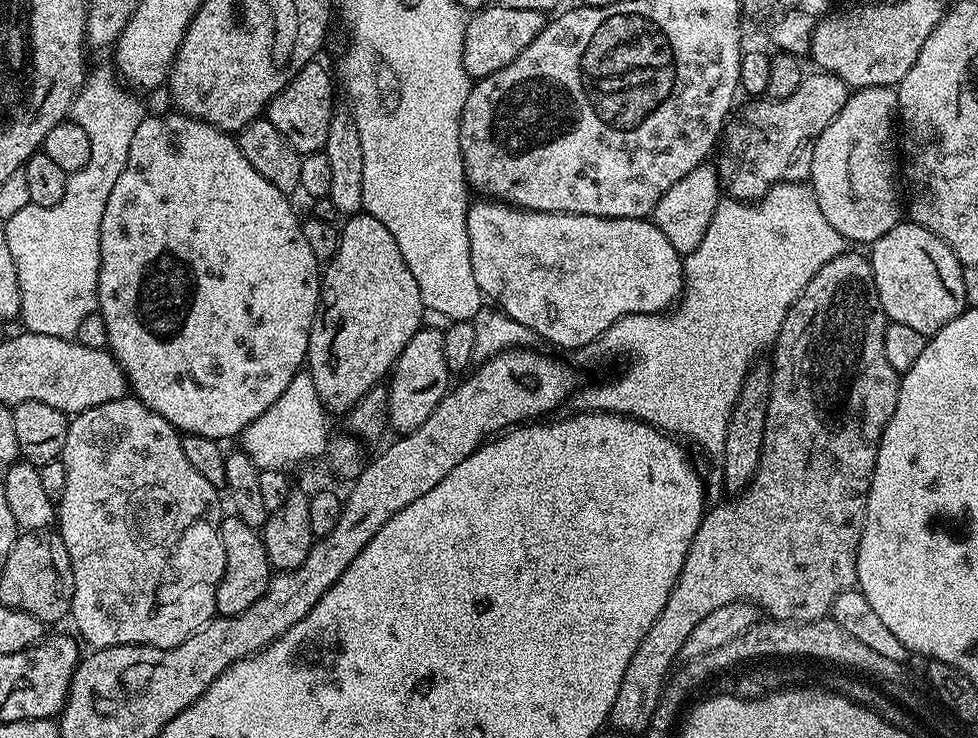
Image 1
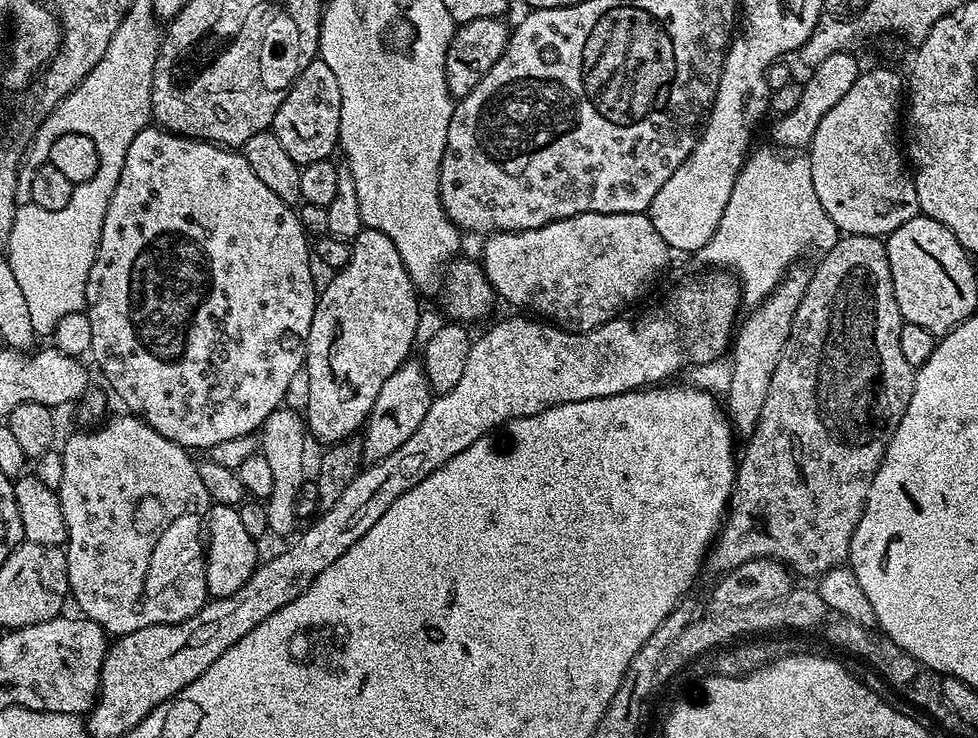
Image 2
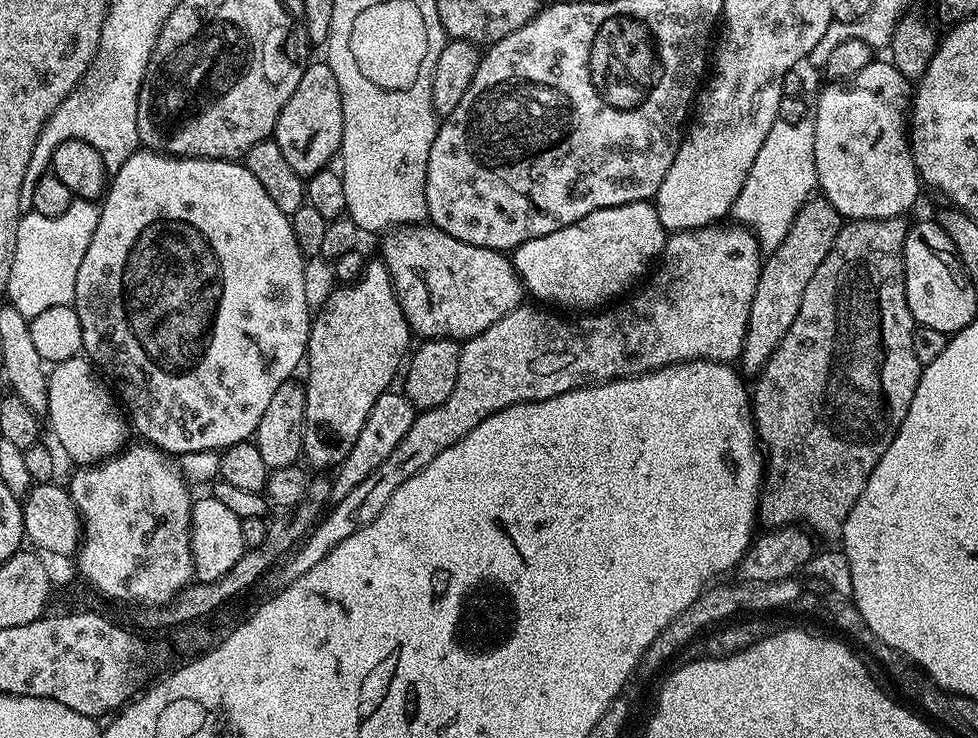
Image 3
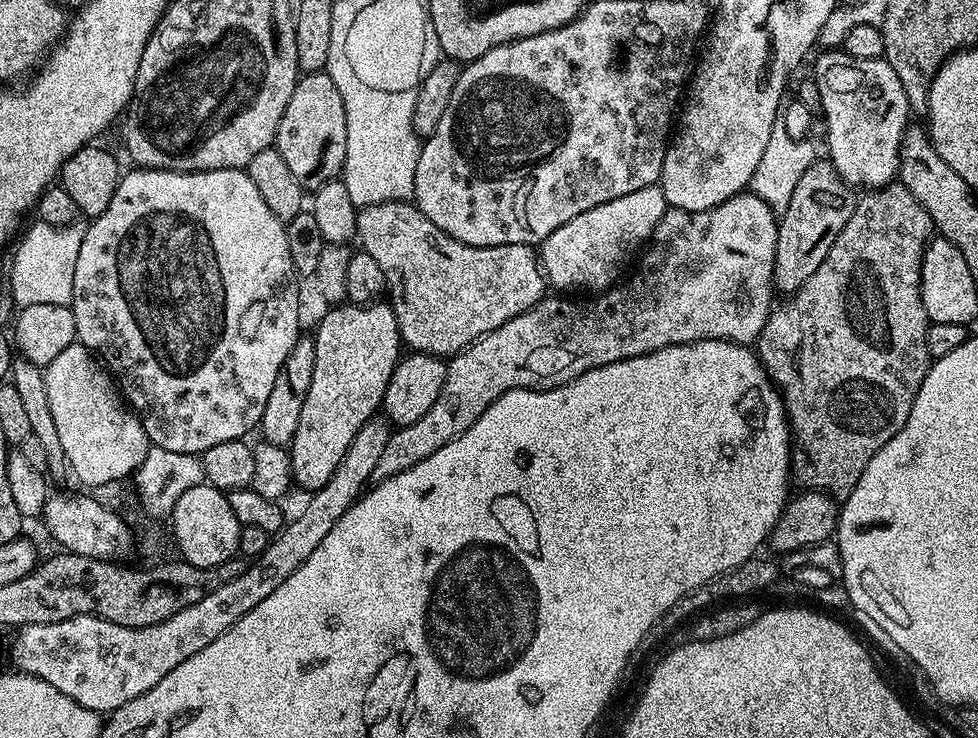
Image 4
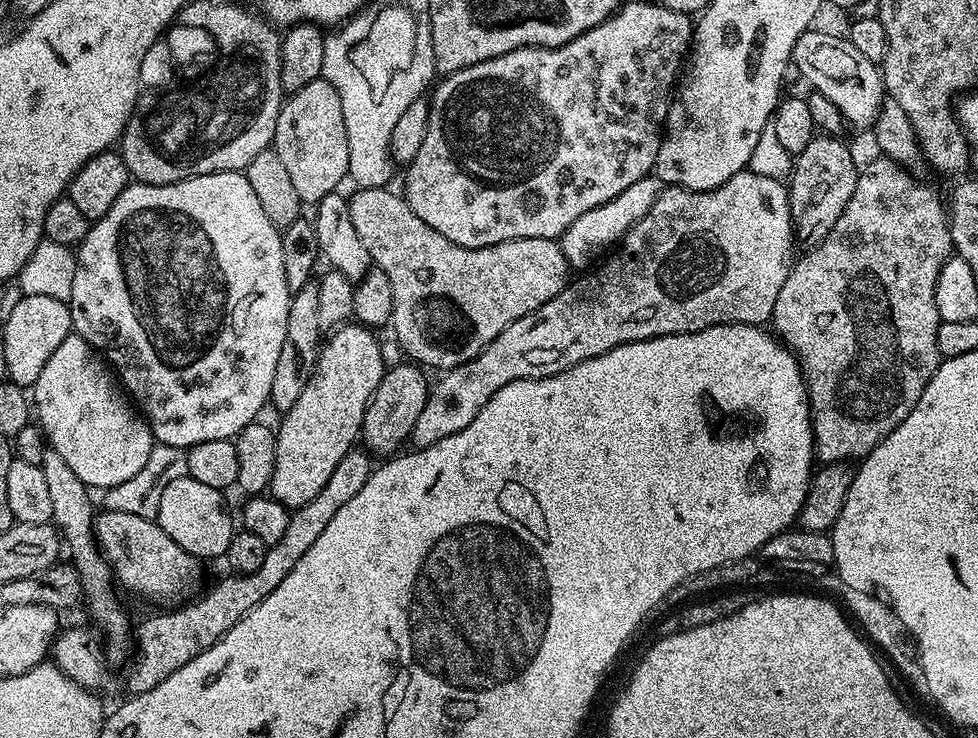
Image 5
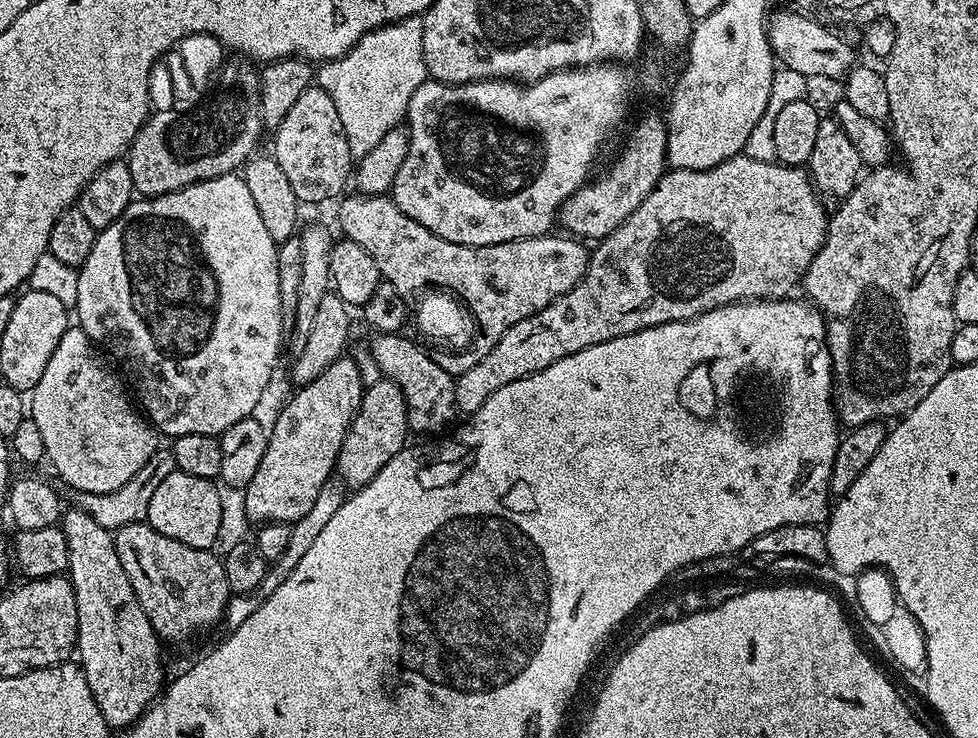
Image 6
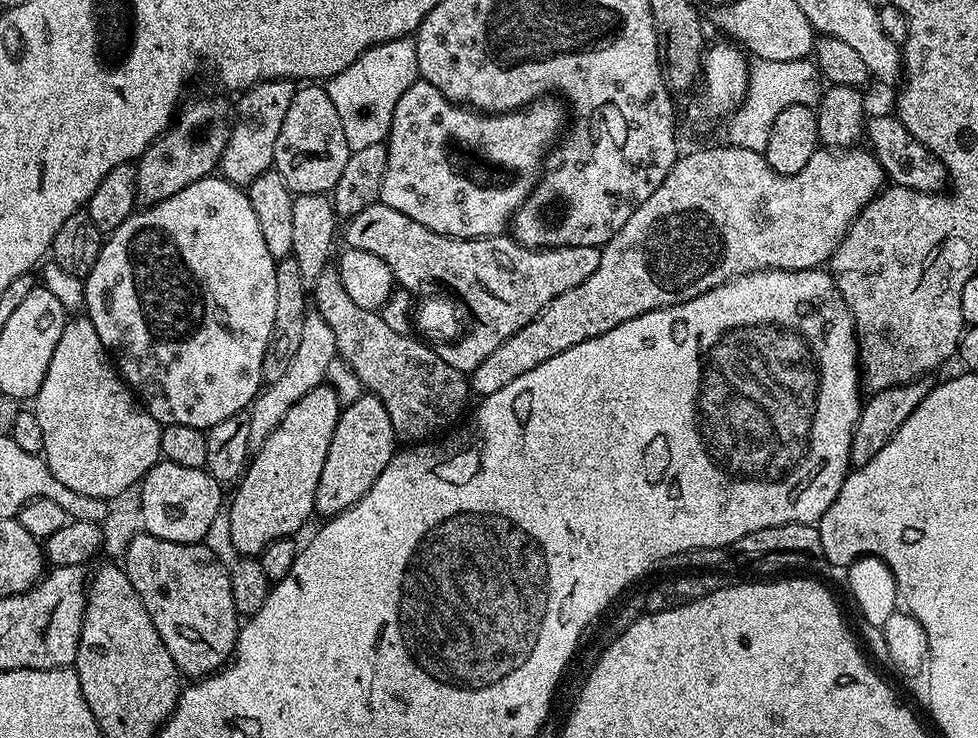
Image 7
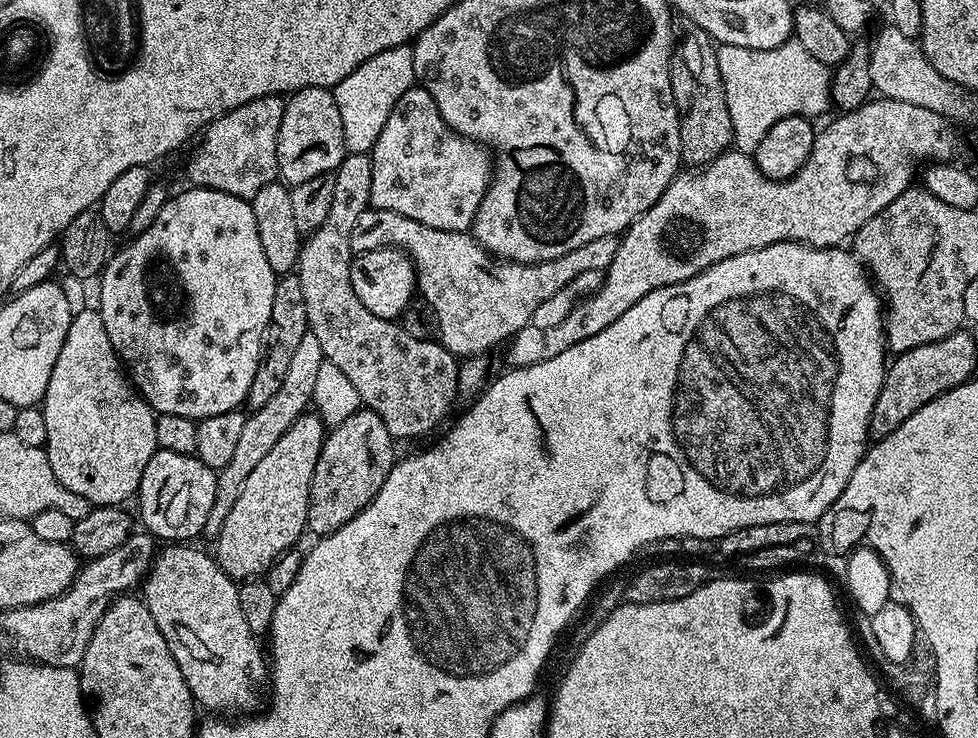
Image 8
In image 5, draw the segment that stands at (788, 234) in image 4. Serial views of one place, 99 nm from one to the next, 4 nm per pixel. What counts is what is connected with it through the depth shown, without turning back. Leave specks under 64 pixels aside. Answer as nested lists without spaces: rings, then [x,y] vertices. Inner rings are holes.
[[[817,134],[811,142],[795,157],[790,173],[788,200],[792,203],[792,222],[794,236],[807,246],[815,246],[834,230],[834,222],[842,218],[842,210],[846,210],[846,202],[850,202],[850,194],[854,194],[854,186],[858,175],[858,164],[852,152],[843,144],[843,139],[835,135]]]

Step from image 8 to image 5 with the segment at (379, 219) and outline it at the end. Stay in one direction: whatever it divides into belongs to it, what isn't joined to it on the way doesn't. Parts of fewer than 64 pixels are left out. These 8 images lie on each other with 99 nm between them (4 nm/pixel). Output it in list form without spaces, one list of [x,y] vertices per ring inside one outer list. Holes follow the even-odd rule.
[[[391,187],[382,188],[356,188],[348,196],[348,209],[350,210],[350,222],[354,222],[354,230],[358,238],[362,238],[362,246],[366,246],[366,254],[370,254],[373,265],[381,268],[390,278],[390,286],[394,286],[394,310],[390,321],[390,328],[396,331],[396,340],[400,348],[405,352],[409,361],[428,368],[440,368],[447,370],[474,358],[474,346],[484,344],[484,340],[493,340],[506,330],[518,318],[538,310],[550,298],[554,298],[569,283],[570,265],[564,260],[564,255],[556,240],[546,238],[518,238],[498,242],[489,248],[467,248],[450,242],[450,238],[442,238],[438,230],[430,230],[414,210],[404,200],[399,191],[391,192]],[[448,296],[448,300],[456,300],[460,308],[465,308],[476,323],[477,339],[466,350],[457,352],[444,352],[438,350],[432,344],[422,342],[420,327],[424,320],[426,302],[430,298],[442,298]]]

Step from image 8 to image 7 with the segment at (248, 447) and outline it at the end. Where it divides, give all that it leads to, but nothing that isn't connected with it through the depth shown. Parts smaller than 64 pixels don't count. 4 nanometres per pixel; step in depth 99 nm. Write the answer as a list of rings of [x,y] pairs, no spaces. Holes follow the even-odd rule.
[[[309,311],[306,323],[302,325],[302,342],[298,342],[298,350],[294,350],[294,358],[290,358],[290,366],[286,374],[282,374],[278,382],[267,385],[250,405],[250,411],[247,413],[250,424],[249,449],[262,447],[266,438],[274,434],[278,422],[286,418],[286,410],[290,410],[294,402],[306,398],[310,390],[327,381],[330,362],[334,362],[337,358],[334,330],[330,330],[326,318],[322,318],[319,312]]]

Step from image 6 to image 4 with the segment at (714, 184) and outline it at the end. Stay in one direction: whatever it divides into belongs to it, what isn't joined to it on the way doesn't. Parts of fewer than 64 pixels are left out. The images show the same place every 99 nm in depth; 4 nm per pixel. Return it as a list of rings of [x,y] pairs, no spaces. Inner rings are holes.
[[[750,190],[739,192],[737,196],[731,196],[726,202],[722,202],[717,208],[711,208],[710,210],[691,212],[681,208],[669,208],[664,213],[664,217],[658,222],[658,226],[650,237],[651,243],[654,242],[656,245],[641,258],[640,265],[636,268],[636,273],[625,284],[623,282],[617,283],[615,286],[599,293],[595,298],[588,298],[592,300],[563,300],[560,297],[563,295],[549,295],[547,298],[539,300],[530,310],[510,318],[510,322],[498,326],[498,330],[486,334],[481,340],[471,344],[469,348],[463,348],[459,354],[451,357],[447,361],[446,382],[438,394],[438,402],[434,402],[434,406],[430,406],[430,410],[426,410],[426,414],[422,414],[422,418],[418,418],[418,422],[403,425],[399,430],[393,431],[392,437],[386,442],[386,450],[382,450],[382,454],[378,458],[378,466],[374,466],[372,480],[379,482],[399,472],[410,470],[410,466],[418,466],[418,462],[430,458],[430,454],[434,454],[434,450],[442,450],[442,446],[446,446],[446,442],[454,442],[454,438],[458,438],[466,430],[470,430],[470,426],[474,426],[474,422],[478,422],[478,418],[482,418],[482,414],[498,397],[506,394],[506,390],[514,390],[515,388],[557,388],[574,378],[578,378],[582,374],[586,374],[590,370],[606,366],[610,362],[634,358],[635,356],[641,356],[654,350],[662,350],[666,346],[674,346],[675,344],[689,344],[699,340],[729,340],[735,344],[745,346],[755,345],[757,338],[759,338],[766,326],[768,314],[774,307],[774,299],[772,300],[772,296],[774,297],[774,285],[772,279],[774,278],[774,250],[776,249],[777,223],[777,213],[772,211],[772,207],[765,200],[758,198]]]

